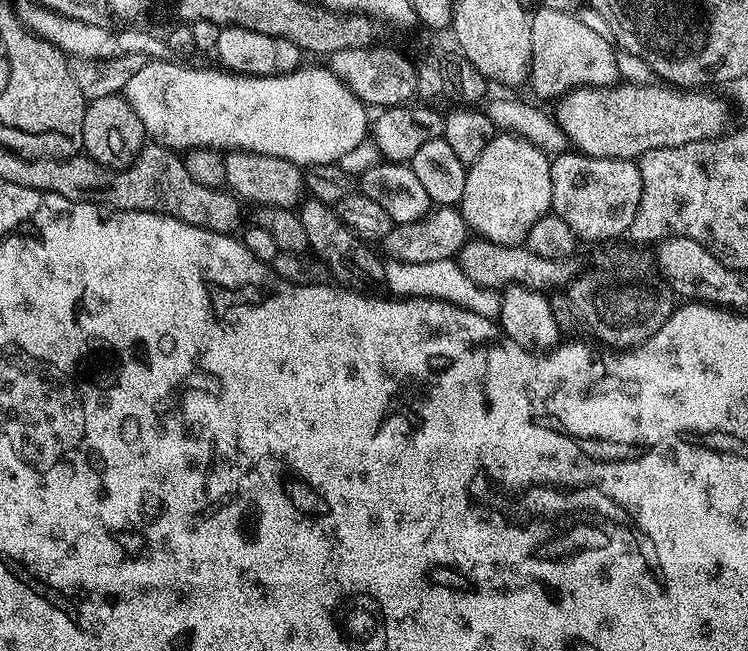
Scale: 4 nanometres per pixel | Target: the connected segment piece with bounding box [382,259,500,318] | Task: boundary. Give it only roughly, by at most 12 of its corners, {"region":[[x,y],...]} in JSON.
{"region":[[385,259],[393,297],[425,296],[500,315],[500,292],[472,282],[455,259]]}

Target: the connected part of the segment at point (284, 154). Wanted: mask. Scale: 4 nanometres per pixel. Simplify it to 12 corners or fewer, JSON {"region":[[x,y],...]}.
{"region":[[145,62],[155,143],[335,165],[369,109],[328,68]]}

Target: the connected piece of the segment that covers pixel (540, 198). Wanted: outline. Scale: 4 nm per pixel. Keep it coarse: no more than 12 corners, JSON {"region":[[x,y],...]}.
{"region":[[498,134],[458,210],[479,239],[524,244],[552,207],[549,153]]}

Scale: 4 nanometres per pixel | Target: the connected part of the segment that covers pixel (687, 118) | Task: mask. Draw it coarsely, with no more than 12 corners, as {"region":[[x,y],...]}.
{"region":[[573,88],[554,119],[585,156],[636,160],[717,140],[708,90]]}

